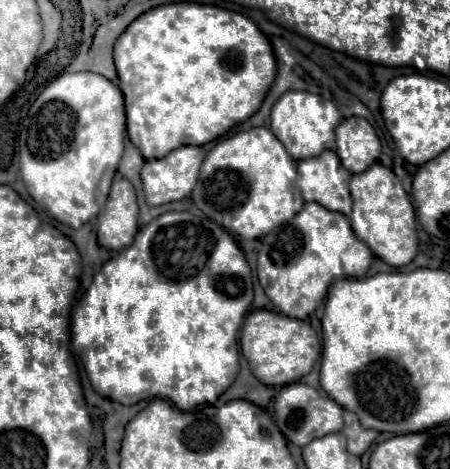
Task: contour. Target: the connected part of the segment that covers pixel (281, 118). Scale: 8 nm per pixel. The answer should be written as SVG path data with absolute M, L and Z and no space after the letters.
M289 90L271 110L271 130L295 160L319 156L323 150L335 150L335 128L339 122L341 114L335 104L309 92Z

